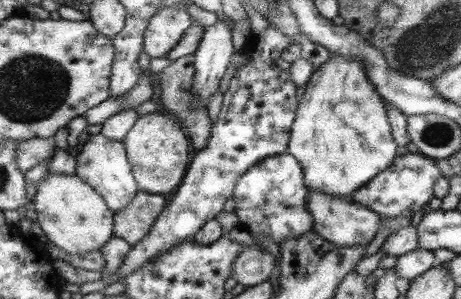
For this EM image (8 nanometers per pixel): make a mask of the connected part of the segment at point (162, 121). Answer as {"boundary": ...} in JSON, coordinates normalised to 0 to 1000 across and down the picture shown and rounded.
{"boundary":[[[336,371],[304,388],[269,478],[304,639],[358,656],[382,639],[403,599],[421,515],[419,482],[403,438],[384,418],[384,405],[375,408],[367,385]]]}

